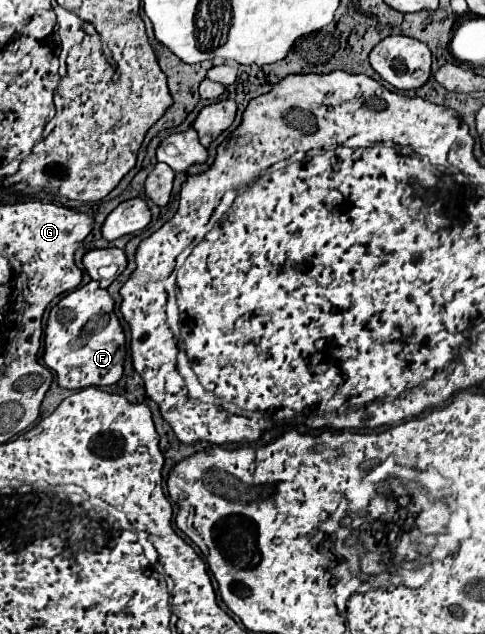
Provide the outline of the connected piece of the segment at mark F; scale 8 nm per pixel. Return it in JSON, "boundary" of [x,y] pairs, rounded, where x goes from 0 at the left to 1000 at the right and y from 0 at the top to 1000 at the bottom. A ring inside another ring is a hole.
{"boundary":[[[204,445],[151,457],[130,467],[101,495],[93,517],[93,577],[118,590],[122,609],[163,615],[179,609],[225,609],[254,593],[254,568],[262,552],[254,514],[237,495],[237,476]]]}

